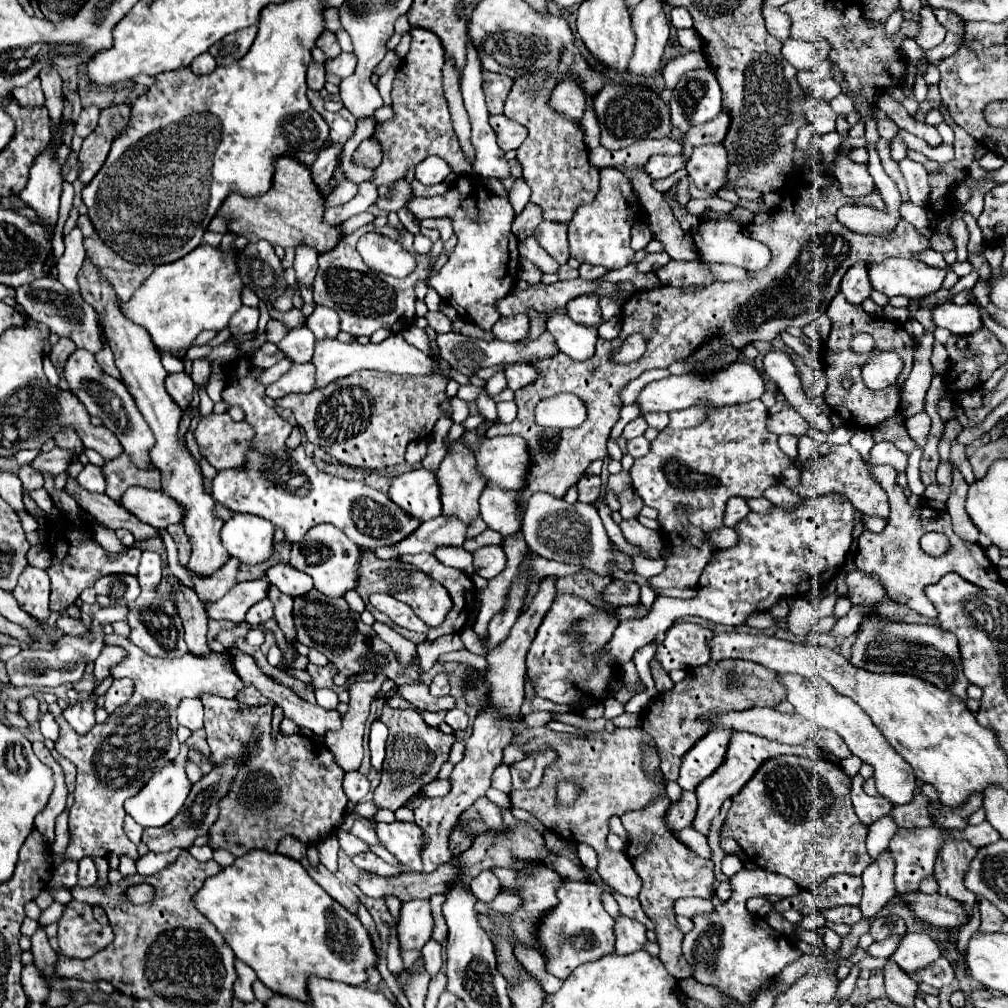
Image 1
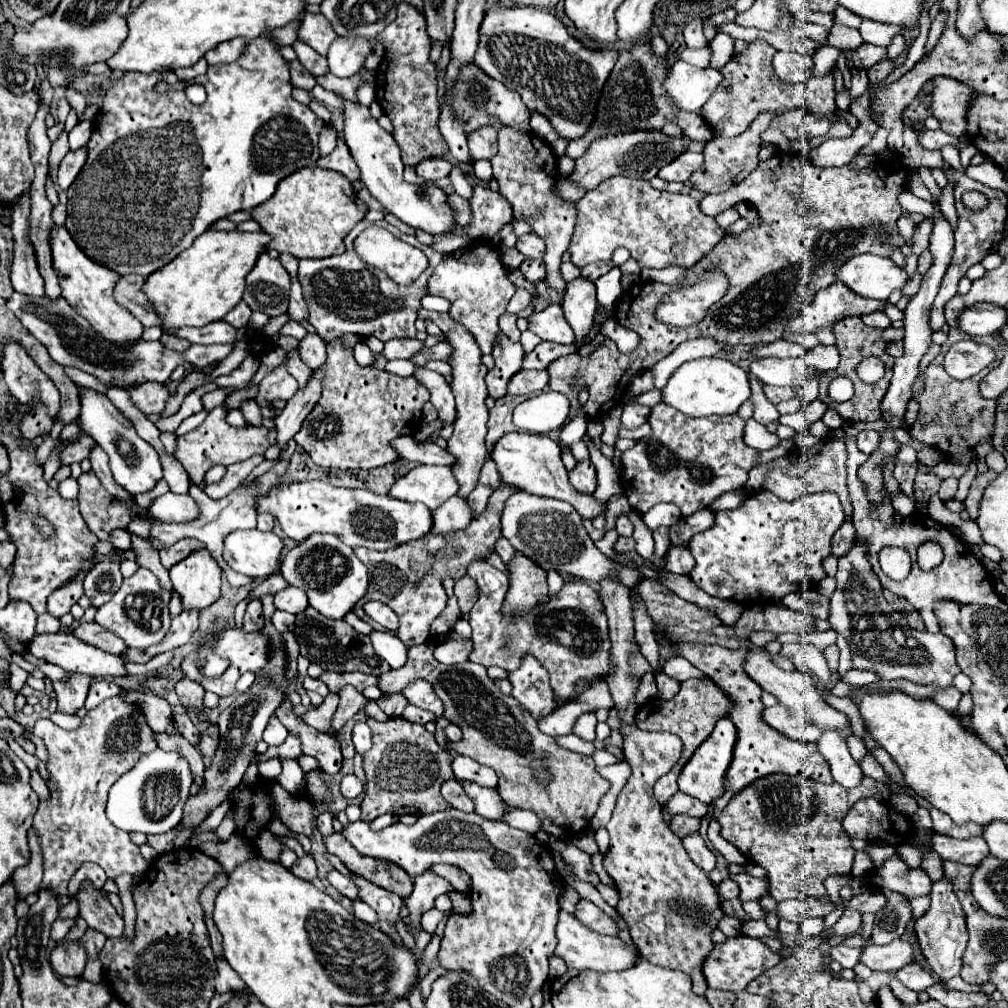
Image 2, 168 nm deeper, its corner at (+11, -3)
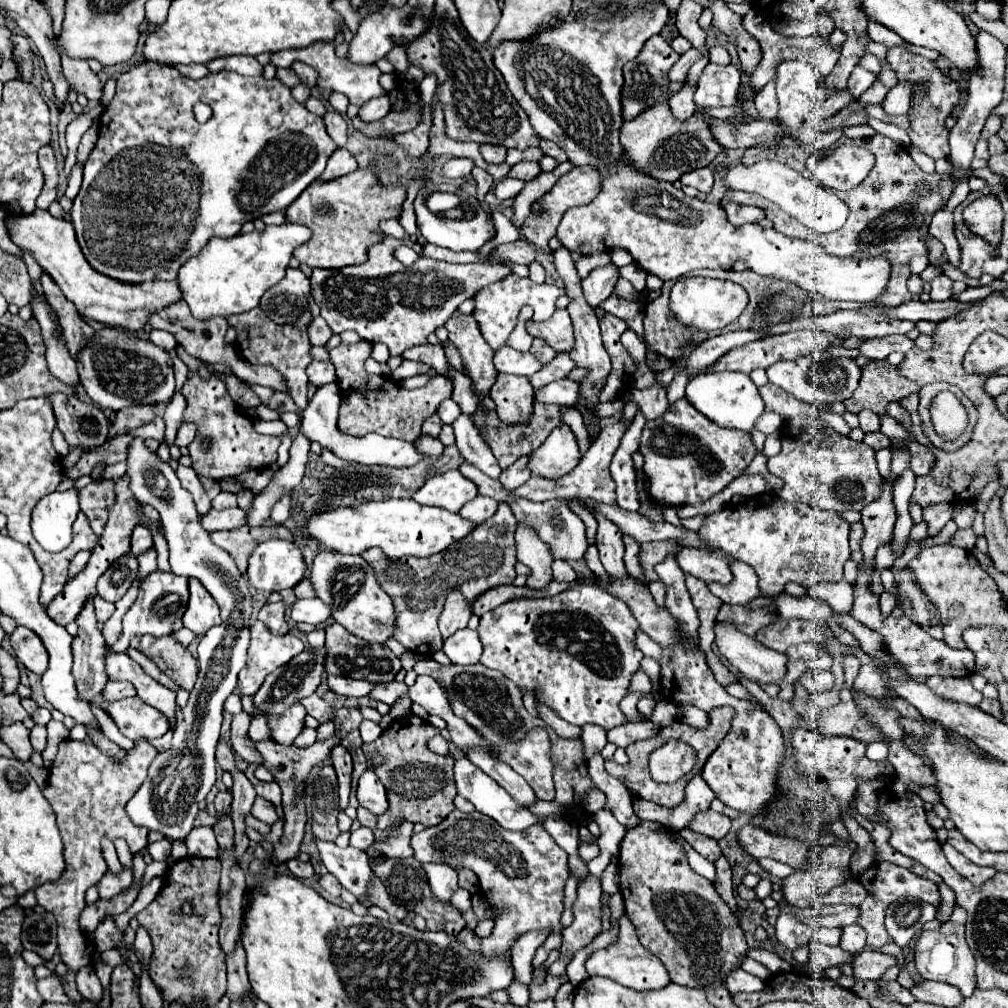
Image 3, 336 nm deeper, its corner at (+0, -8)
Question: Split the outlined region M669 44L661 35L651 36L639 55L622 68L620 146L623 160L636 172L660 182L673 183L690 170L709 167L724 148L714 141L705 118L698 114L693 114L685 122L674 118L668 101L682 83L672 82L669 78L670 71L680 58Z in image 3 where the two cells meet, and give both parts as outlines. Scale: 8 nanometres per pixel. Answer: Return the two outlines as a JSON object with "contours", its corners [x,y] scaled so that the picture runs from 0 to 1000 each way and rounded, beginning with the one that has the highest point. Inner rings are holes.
{"contours":[[[[656,35],[646,36],[637,47],[631,58],[620,63],[617,67],[619,83],[616,88],[616,106],[618,122],[630,119],[633,113],[640,111],[641,107],[646,107],[654,100],[654,96],[663,92],[665,82],[665,70],[675,55],[658,39]]],[[[675,81],[665,82],[663,92],[654,96],[654,100],[649,102],[649,105],[641,107],[640,111],[633,113],[630,119],[617,122],[615,128],[618,159],[631,171],[655,181],[668,182],[685,169],[703,166],[710,155],[718,149],[708,140],[704,132],[703,121],[699,117],[692,113],[688,113],[680,121],[669,117],[663,100],[666,98],[666,94],[673,91],[676,84]]]]}

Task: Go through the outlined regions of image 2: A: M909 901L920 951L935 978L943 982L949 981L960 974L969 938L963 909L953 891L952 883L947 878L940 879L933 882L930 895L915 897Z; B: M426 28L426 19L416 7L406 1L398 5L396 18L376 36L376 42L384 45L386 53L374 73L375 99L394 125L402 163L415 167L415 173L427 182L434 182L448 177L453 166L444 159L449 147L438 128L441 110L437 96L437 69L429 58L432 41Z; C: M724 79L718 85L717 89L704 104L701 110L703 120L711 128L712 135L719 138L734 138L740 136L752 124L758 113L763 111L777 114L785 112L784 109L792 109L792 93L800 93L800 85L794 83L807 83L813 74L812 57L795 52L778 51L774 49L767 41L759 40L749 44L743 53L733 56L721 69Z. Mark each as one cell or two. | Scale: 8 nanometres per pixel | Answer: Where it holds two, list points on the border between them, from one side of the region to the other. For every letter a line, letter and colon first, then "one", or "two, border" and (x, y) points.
A: two, border (930, 895), (931, 901), (926, 911), (913, 920)
B: two, border (443, 157), (432, 156), (425, 158), (414, 166)
C: two, border (777, 50), (771, 59), (773, 72), (785, 82), (793, 83)

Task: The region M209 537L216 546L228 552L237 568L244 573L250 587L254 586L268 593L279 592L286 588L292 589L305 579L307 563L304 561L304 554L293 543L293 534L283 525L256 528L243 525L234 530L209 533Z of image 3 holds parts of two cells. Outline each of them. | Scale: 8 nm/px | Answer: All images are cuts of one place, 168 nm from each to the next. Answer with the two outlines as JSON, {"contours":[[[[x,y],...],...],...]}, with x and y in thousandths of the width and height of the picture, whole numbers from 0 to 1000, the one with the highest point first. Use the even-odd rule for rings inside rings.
{"contours":[[[[241,521],[238,524],[232,524],[232,526],[207,529],[207,533],[214,542],[226,548],[240,568],[244,567],[247,551],[250,550],[252,543],[259,538],[269,535],[292,537],[291,530],[281,521],[254,524]]],[[[269,535],[252,543],[242,570],[248,582],[277,587],[302,575],[304,562],[302,550],[291,537]]]]}

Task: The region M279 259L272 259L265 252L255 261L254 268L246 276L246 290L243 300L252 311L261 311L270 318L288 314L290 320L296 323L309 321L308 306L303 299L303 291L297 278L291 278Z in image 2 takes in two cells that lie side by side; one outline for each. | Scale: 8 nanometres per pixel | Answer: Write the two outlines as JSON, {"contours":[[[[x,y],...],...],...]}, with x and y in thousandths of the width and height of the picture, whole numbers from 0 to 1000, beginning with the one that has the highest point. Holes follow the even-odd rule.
{"contours":[[[[264,250],[258,253],[258,256],[253,259],[252,266],[244,274],[244,288],[241,291],[241,298],[250,309],[259,309],[268,315],[286,310],[290,276],[276,258],[270,257]]],[[[295,276],[289,278],[287,302],[285,306],[285,312],[288,314],[288,317],[294,318],[294,320],[307,318],[306,304],[304,304],[304,301],[302,300],[300,285]]]]}

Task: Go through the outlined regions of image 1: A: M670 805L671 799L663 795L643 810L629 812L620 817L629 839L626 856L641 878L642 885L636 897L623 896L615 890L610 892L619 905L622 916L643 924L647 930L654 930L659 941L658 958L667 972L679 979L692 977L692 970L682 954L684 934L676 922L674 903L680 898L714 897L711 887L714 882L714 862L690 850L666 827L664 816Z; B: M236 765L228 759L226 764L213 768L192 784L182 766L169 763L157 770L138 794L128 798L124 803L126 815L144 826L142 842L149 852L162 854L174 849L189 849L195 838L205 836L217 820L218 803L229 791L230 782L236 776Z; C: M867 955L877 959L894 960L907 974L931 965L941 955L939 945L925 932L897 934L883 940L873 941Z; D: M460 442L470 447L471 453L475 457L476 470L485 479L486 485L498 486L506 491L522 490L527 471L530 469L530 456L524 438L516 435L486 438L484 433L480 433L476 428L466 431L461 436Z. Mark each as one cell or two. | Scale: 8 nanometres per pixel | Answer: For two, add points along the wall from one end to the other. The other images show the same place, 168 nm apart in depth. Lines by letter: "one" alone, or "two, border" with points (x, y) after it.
A: two, border (636, 896), (644, 913), (653, 923), (654, 929)
B: two, border (192, 784), (183, 805), (170, 820), (160, 826), (144, 828)
C: two, border (905, 933), (898, 945), (890, 956)
D: one

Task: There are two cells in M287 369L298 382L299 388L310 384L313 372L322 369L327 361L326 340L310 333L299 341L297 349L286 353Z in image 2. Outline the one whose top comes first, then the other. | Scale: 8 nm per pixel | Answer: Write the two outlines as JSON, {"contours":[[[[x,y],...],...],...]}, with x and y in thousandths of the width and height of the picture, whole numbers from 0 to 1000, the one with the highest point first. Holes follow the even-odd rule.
{"contours":[[[[308,330],[297,338],[295,345],[299,358],[307,364],[310,369],[319,366],[324,358],[323,337],[316,331]]],[[[295,346],[287,348],[284,350],[284,353],[285,366],[287,366],[292,377],[296,379],[297,385],[306,383],[311,374],[311,369],[301,358],[299,358]]]]}

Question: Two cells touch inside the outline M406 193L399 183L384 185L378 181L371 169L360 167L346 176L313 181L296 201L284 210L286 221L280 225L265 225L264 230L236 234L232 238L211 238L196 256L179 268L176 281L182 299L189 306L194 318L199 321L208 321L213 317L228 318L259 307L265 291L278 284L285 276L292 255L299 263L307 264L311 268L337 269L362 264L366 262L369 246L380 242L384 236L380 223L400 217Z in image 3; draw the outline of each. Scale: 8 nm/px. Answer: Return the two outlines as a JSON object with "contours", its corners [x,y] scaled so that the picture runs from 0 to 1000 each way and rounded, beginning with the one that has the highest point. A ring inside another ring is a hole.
{"contours":[[[[357,166],[343,175],[311,180],[282,208],[284,220],[305,224],[310,229],[306,240],[293,245],[291,255],[309,266],[334,267],[363,260],[366,244],[381,234],[377,221],[397,215],[403,191],[396,182],[381,184],[368,168]]],[[[282,219],[275,224],[263,223],[262,228],[234,232],[230,236],[211,235],[194,254],[178,266],[175,279],[181,297],[197,318],[247,310],[257,305],[264,288],[280,278],[293,245],[306,240],[309,233],[305,224]]]]}

